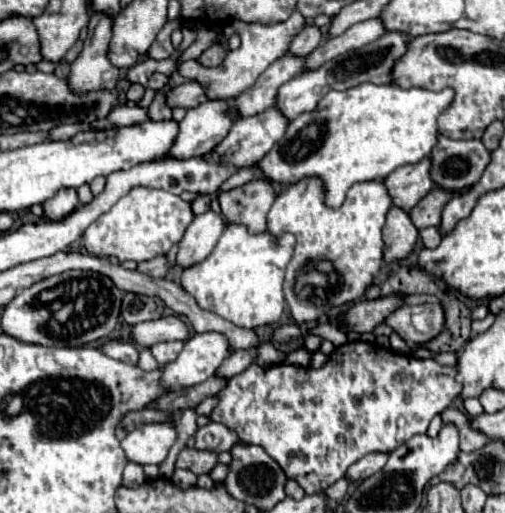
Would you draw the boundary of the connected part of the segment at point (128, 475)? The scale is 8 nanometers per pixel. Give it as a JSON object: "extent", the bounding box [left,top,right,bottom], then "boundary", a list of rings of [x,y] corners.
{"extent":[123,463,145,487],"boundary":[[[127,463],[125,471],[123,471],[123,485],[125,487],[137,487],[145,481],[143,477],[143,467],[137,463]]]}

